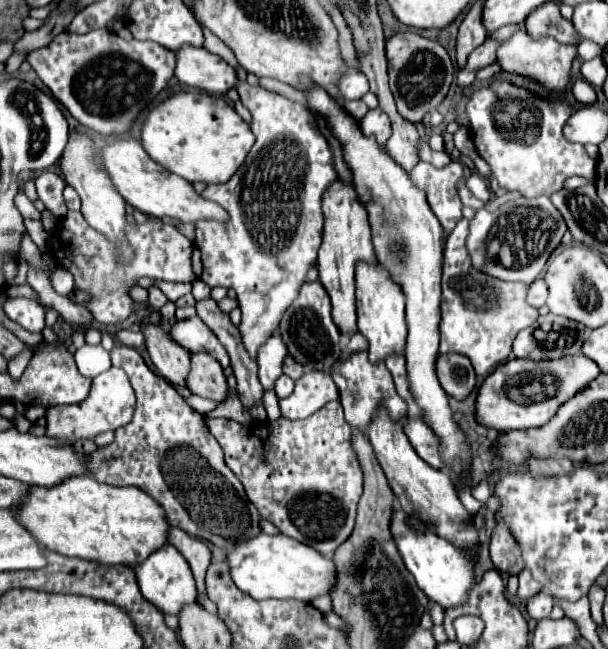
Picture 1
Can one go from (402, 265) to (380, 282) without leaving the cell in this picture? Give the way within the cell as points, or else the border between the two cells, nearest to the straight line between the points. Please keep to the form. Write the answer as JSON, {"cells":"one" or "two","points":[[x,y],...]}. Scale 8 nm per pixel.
{"cells":"two","points":[[377,261],[402,287],[406,297],[407,342],[404,352]]}

